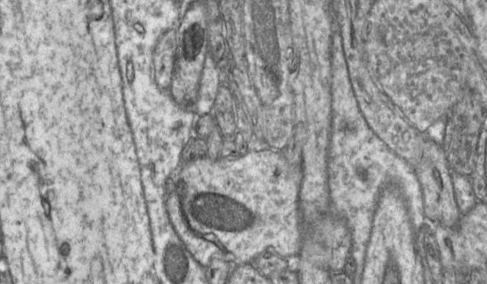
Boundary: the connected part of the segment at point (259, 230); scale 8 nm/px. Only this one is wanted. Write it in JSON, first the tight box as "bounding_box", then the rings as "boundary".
{"bounding_box":[166,149,304,268],"boundary":[[[265,149],[257,152],[247,152],[236,159],[218,158],[211,160],[207,157],[181,164],[177,173],[179,181],[175,192],[166,198],[166,208],[170,221],[193,258],[204,268],[208,267],[214,258],[223,259],[233,266],[252,263],[259,255],[273,252],[283,258],[297,257],[304,239],[304,227],[299,212],[299,191],[303,178],[301,167],[290,167],[283,152],[279,149]]]}

